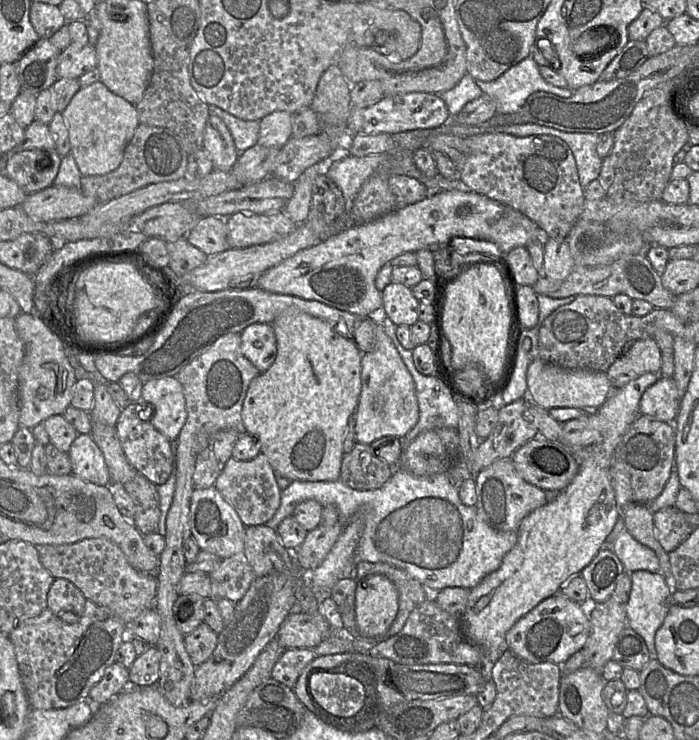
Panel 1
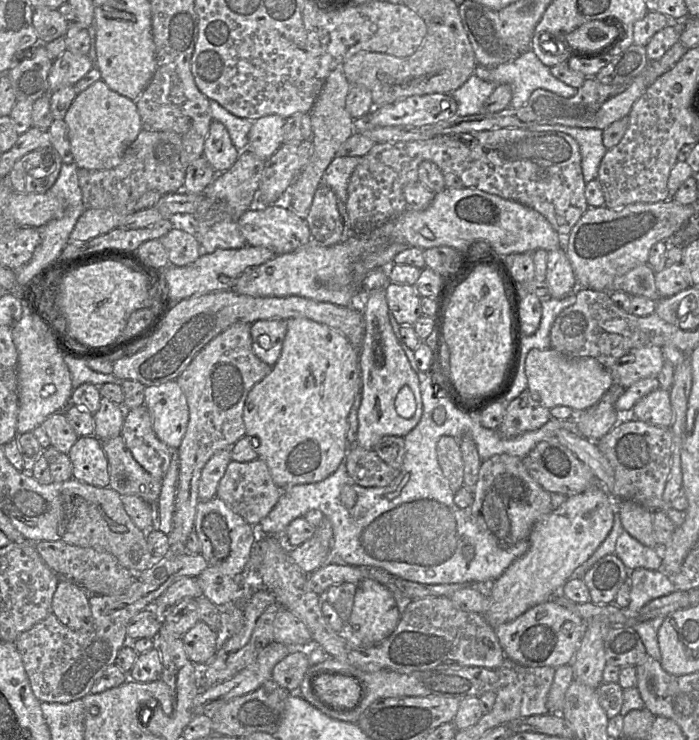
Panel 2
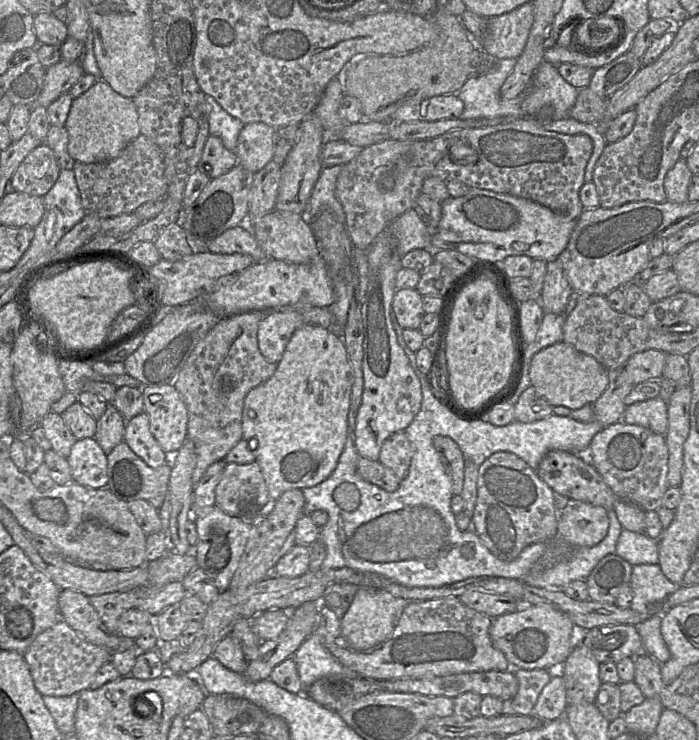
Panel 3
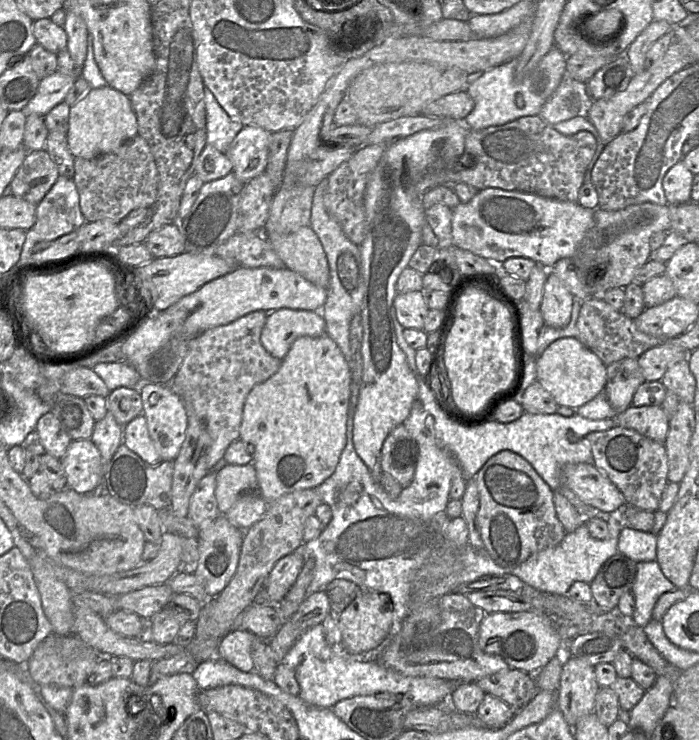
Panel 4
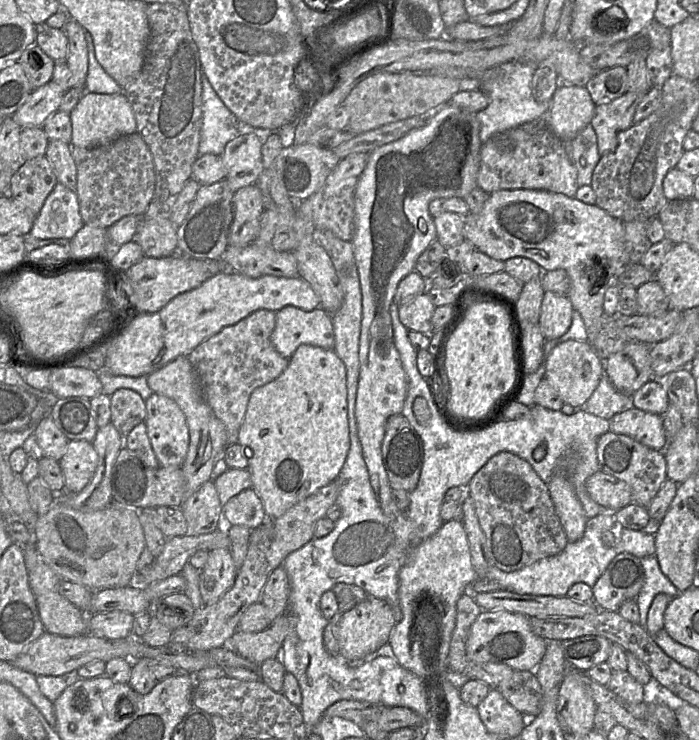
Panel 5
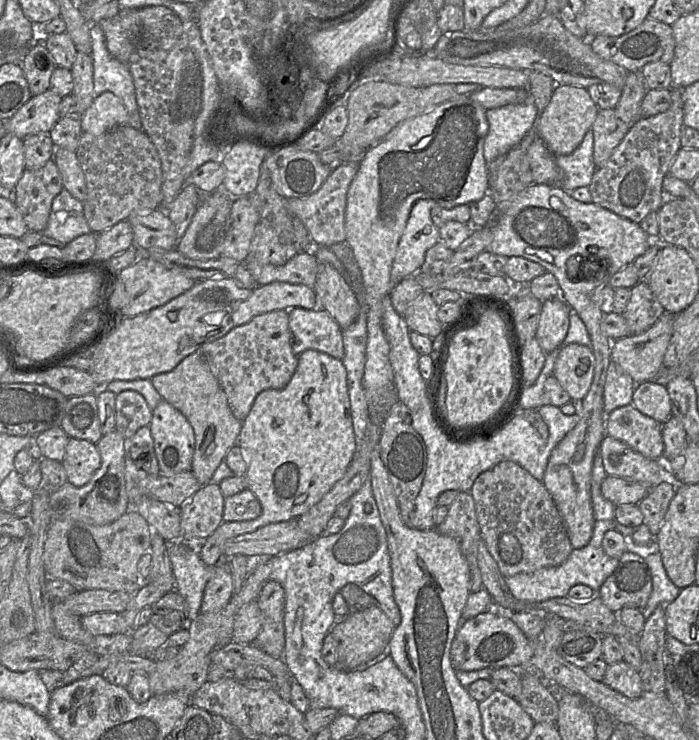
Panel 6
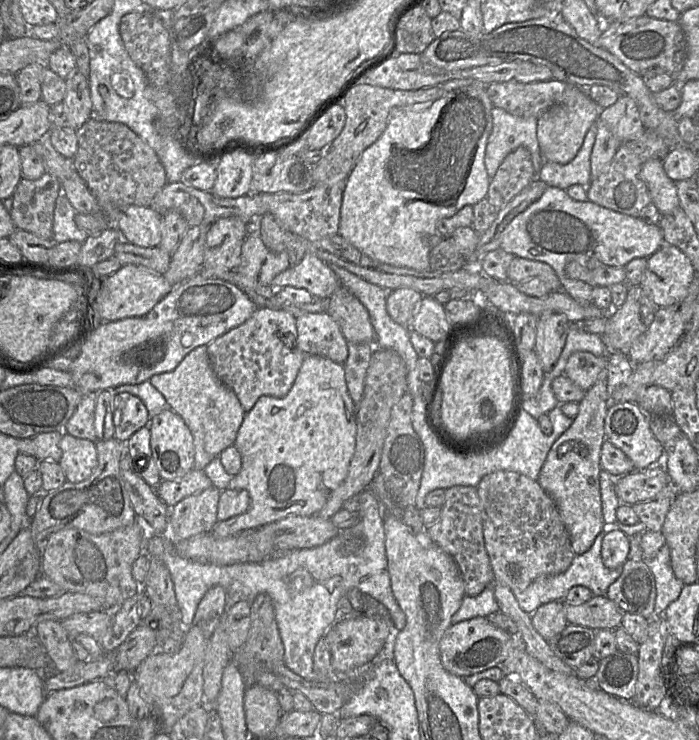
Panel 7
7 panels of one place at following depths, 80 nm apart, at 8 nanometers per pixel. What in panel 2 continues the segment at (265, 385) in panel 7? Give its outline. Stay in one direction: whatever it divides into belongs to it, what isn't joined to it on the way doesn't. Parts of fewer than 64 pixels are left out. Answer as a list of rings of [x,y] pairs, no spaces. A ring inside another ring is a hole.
[[[237,322],[218,334],[195,355],[176,379],[187,399],[189,421],[181,445],[176,450],[178,482],[167,555],[188,553],[186,540],[194,529],[201,472],[214,454],[231,449],[245,436],[243,409],[246,397],[251,388],[272,371],[273,367],[253,352],[250,327],[251,324]]]

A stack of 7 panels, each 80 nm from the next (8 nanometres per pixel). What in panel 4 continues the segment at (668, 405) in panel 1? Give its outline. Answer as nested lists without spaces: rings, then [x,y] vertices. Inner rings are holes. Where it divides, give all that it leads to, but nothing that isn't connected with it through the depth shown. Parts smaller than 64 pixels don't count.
[[[630,405],[617,414],[615,425],[635,430],[655,442],[664,444],[669,431],[669,418],[661,406]]]

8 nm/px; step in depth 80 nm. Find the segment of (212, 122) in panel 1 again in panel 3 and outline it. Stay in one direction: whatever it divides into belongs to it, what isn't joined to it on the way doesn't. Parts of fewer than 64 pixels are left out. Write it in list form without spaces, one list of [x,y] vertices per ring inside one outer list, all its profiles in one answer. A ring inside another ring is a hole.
[[[209,135],[197,169],[212,180],[227,173],[237,164],[236,153],[226,149],[220,138]]]

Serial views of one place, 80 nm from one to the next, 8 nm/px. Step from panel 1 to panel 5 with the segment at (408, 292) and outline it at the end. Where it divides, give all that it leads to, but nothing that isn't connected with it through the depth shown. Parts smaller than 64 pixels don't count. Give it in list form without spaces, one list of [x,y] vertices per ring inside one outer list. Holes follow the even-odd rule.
[[[426,293],[419,294],[398,306],[399,318],[408,330],[430,335],[438,331],[431,324],[435,308]]]

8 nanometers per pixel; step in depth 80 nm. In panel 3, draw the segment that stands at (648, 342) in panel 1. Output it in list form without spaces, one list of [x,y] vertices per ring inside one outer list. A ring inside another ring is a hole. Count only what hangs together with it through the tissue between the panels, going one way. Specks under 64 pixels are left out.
[[[658,349],[645,350],[632,355],[624,369],[631,376],[634,385],[646,380],[659,380],[663,377],[666,355]]]

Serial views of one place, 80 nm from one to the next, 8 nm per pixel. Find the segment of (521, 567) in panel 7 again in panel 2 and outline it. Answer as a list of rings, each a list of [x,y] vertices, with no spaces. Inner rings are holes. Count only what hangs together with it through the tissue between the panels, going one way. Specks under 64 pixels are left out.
[[[495,455],[481,465],[470,507],[473,521],[498,547],[509,549],[527,539],[534,524],[553,511],[550,494],[532,478],[521,458]]]

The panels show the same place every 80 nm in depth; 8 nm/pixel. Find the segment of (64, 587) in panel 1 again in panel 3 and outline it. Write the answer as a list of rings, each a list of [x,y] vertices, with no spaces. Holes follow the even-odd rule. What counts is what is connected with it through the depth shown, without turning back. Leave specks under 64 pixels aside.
[[[61,589],[58,595],[58,610],[60,619],[88,642],[112,652],[122,649],[139,652],[133,640],[107,630],[86,595]]]

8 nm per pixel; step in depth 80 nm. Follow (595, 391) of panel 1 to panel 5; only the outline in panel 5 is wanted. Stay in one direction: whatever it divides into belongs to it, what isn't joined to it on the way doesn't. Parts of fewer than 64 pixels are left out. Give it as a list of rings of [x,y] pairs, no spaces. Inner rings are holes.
[[[567,340],[556,345],[545,361],[544,378],[556,390],[565,404],[581,407],[598,387],[604,374],[605,362],[589,341]]]

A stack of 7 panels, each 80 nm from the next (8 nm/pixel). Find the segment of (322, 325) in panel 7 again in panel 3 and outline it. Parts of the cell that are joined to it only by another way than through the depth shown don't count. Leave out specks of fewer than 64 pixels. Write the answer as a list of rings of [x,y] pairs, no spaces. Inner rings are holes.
[[[297,312],[266,313],[257,332],[258,347],[263,357],[271,363],[278,363],[292,334],[306,323],[304,317]]]

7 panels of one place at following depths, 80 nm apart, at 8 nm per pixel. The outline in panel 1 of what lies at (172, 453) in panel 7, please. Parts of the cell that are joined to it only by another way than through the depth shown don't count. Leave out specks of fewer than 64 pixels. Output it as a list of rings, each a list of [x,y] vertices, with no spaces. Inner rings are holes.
[[[176,377],[144,383],[141,400],[152,407],[151,423],[170,441],[178,438],[186,419],[186,401],[182,384]]]

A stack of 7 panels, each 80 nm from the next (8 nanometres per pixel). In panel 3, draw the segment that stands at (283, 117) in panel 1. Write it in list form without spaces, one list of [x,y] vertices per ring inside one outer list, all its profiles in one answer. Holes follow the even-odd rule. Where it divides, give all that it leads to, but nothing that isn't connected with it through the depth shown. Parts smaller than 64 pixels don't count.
[[[263,122],[245,124],[241,130],[235,153],[238,164],[256,174],[274,155],[276,129]]]

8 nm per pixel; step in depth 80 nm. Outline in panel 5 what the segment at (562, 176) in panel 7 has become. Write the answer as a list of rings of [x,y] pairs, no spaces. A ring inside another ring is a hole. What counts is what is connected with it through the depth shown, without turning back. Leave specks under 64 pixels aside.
[[[592,125],[586,126],[573,140],[564,142],[567,155],[577,169],[578,186],[591,186],[593,171],[601,158]]]

